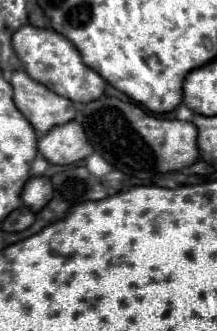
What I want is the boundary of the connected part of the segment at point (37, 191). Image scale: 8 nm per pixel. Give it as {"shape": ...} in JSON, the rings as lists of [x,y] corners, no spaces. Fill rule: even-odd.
{"shape":[[[35,177],[35,179],[29,179],[27,185],[23,187],[23,193],[21,193],[21,199],[25,203],[25,207],[29,207],[31,211],[41,211],[49,199],[53,195],[53,185],[51,185],[51,179],[47,177]]]}

